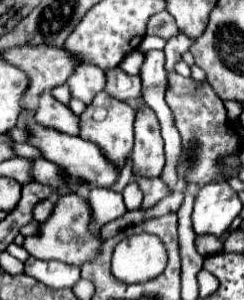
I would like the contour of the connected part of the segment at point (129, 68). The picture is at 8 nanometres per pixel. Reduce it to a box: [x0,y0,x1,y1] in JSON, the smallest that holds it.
[119,49,144,75]

